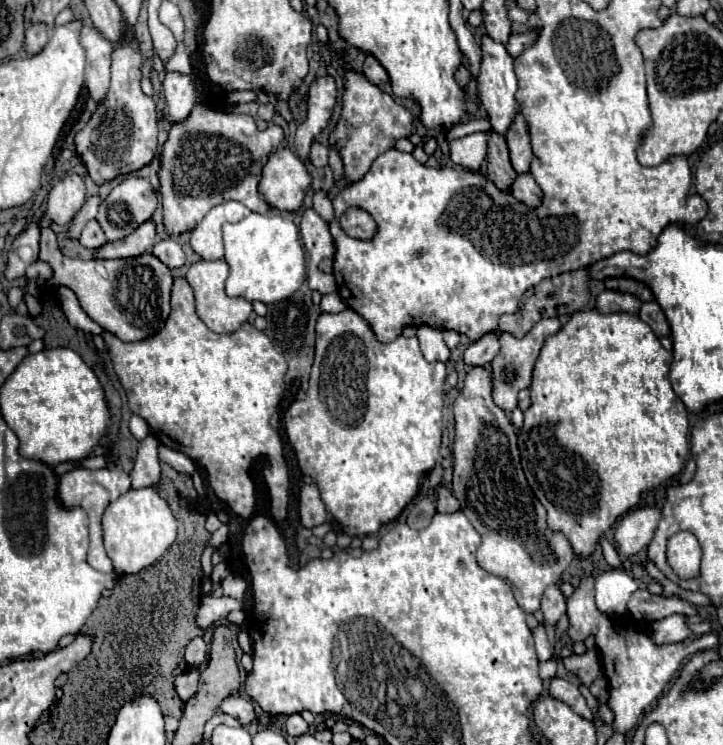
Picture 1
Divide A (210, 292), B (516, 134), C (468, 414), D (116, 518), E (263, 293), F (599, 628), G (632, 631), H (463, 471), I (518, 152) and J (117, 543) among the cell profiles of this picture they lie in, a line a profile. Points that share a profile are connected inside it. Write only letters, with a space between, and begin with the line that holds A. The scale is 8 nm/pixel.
A
B I
C H
D J
E
F G

